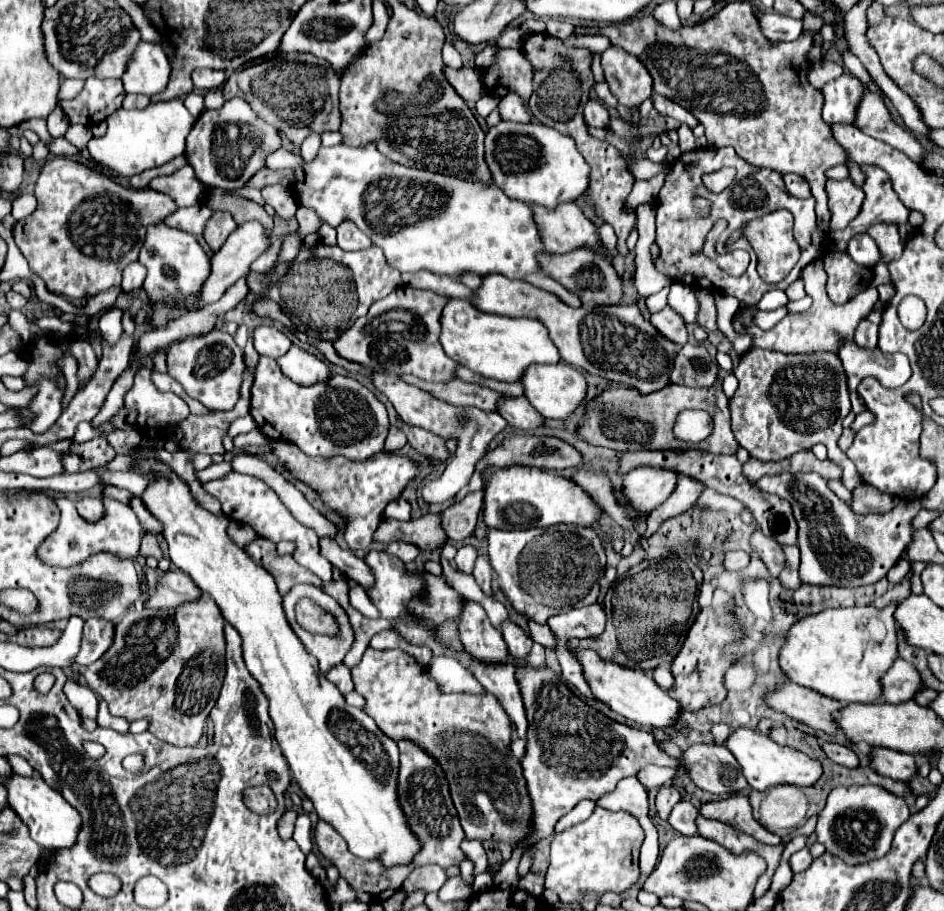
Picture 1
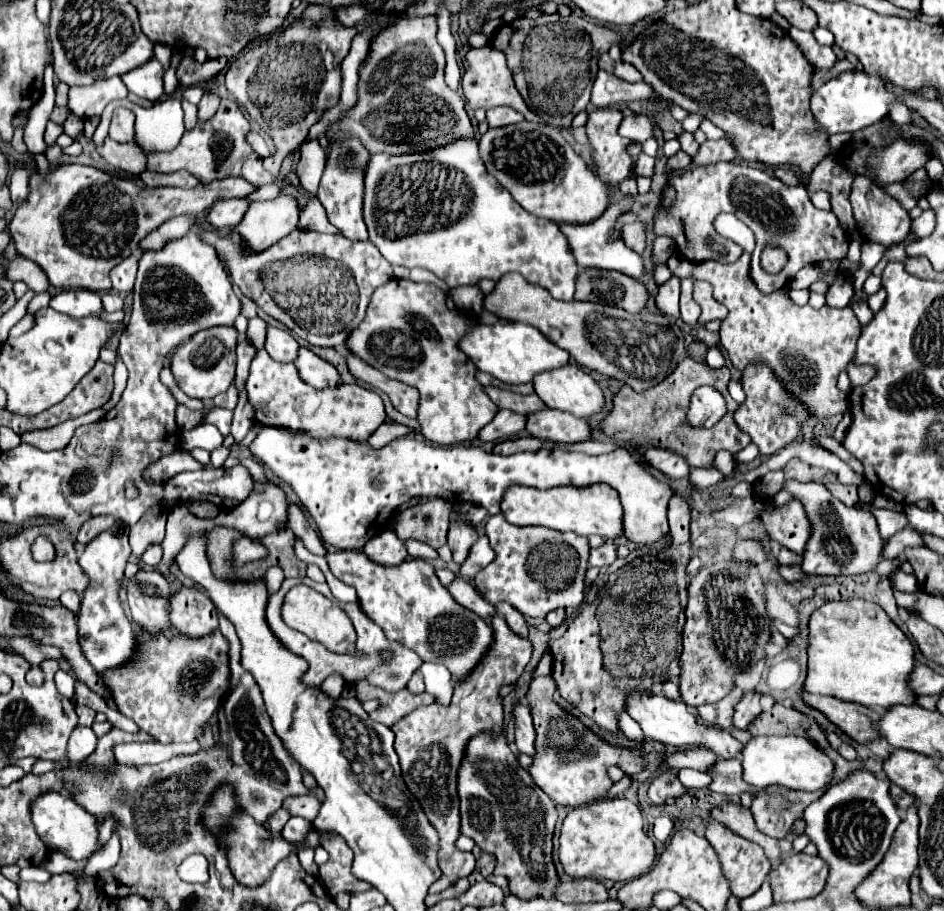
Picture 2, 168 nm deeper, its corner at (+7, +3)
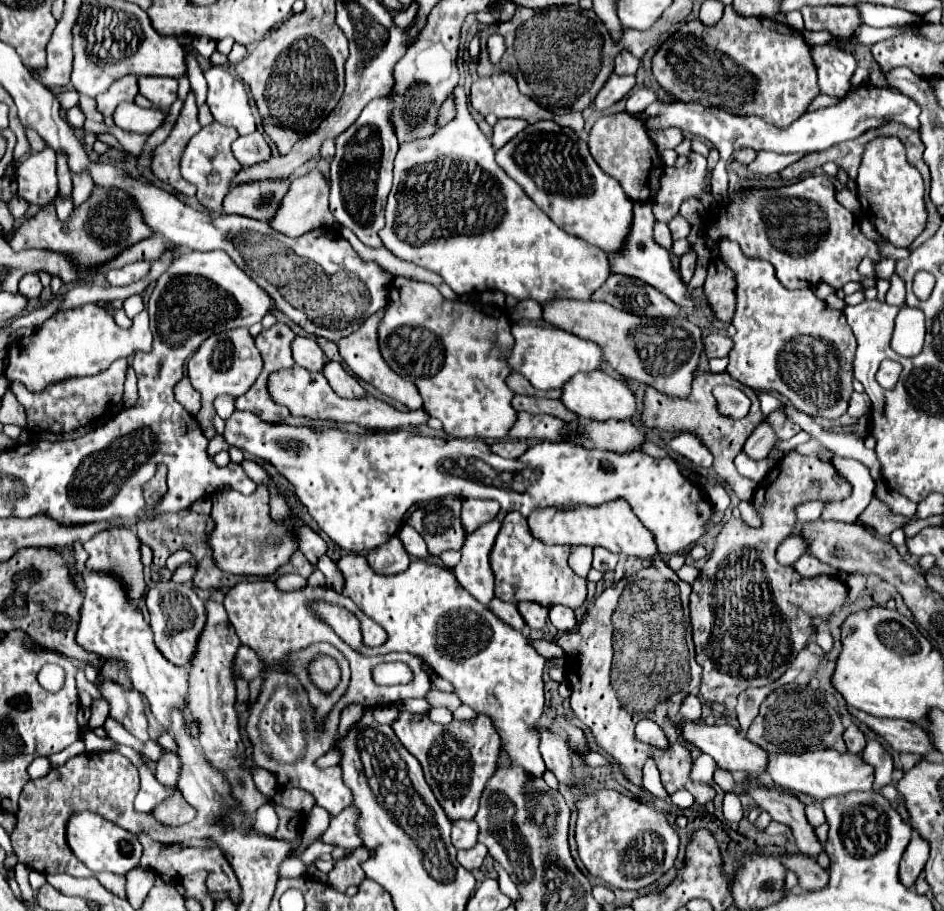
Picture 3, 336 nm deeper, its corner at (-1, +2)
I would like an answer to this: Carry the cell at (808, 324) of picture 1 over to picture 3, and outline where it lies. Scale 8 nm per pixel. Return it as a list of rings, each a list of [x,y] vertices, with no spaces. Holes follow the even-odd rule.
[[[722,239],[720,241],[720,257],[722,261],[734,269],[736,273],[736,311],[732,317],[732,325],[736,327],[734,347],[730,351],[730,363],[728,373],[738,383],[758,391],[758,393],[780,393],[788,399],[792,407],[806,415],[818,415],[824,419],[838,419],[846,413],[850,395],[852,395],[852,361],[856,353],[856,337],[852,329],[848,329],[846,317],[842,311],[830,309],[822,299],[814,295],[812,289],[798,289],[788,291],[782,287],[782,283],[776,279],[776,273],[768,261],[750,259],[746,257],[736,241]],[[796,341],[802,343],[796,343]],[[804,341],[814,341],[810,345],[804,345]],[[818,341],[828,341],[832,345],[816,345]]]

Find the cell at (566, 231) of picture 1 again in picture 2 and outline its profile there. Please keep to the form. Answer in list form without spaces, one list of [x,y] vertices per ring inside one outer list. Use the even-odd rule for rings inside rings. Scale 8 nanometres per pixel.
[[[624,198],[624,200],[620,200],[618,204],[610,206],[600,218],[596,218],[596,220],[592,220],[592,222],[586,222],[586,224],[572,224],[572,222],[564,222],[564,224],[562,224],[562,222],[558,222],[558,228],[560,228],[560,232],[566,236],[568,246],[570,246],[570,252],[574,254],[574,258],[576,258],[576,262],[578,262],[580,268],[618,270],[618,272],[626,272],[626,274],[632,276],[632,278],[640,278],[640,276],[642,276],[642,270],[644,270],[642,258],[640,258],[636,252],[632,252],[630,248],[626,248],[624,242],[622,242],[622,238],[616,240],[616,242],[610,242],[610,238],[608,238],[608,232],[610,232],[610,228],[614,226],[616,218],[618,218],[620,214],[624,214],[630,206],[632,206],[632,198]]]

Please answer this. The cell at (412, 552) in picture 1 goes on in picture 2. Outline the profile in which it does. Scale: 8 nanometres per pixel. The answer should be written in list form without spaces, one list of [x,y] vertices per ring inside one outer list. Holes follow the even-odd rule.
[[[392,530],[376,534],[372,540],[368,540],[368,544],[364,546],[364,552],[370,560],[384,564],[384,566],[396,566],[404,558],[408,558],[404,542],[396,538]]]

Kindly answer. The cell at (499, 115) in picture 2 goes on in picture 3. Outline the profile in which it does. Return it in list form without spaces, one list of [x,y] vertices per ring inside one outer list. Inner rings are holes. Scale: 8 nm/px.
[[[500,119],[494,125],[494,135],[492,135],[492,147],[498,151],[502,149],[512,137],[516,137],[528,123],[520,119]]]

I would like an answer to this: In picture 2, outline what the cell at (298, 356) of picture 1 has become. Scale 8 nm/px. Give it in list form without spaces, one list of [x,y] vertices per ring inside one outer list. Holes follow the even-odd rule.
[[[300,348],[298,356],[294,360],[294,366],[304,382],[308,382],[314,388],[332,388],[340,384],[338,372],[332,364],[322,360],[318,354],[310,352],[308,348]]]

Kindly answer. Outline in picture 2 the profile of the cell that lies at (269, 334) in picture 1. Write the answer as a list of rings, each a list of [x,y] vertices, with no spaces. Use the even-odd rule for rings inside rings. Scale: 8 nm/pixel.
[[[270,326],[268,332],[266,332],[264,348],[278,362],[292,362],[296,358],[296,352],[298,352],[300,346],[290,332]]]

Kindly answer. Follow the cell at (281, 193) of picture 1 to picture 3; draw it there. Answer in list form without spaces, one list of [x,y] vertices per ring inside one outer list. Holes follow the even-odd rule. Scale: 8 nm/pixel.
[[[258,131],[246,137],[238,137],[232,143],[232,151],[242,165],[254,165],[256,161],[264,161],[270,157],[270,147]]]

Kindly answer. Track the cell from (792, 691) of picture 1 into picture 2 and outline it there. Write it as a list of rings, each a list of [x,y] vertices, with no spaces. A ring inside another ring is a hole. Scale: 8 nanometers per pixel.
[[[802,692],[802,700],[810,708],[822,712],[834,726],[838,726],[858,744],[866,744],[868,740],[878,738],[874,722],[884,714],[882,708],[866,708],[854,702],[844,702],[832,696],[816,696],[810,692]]]

